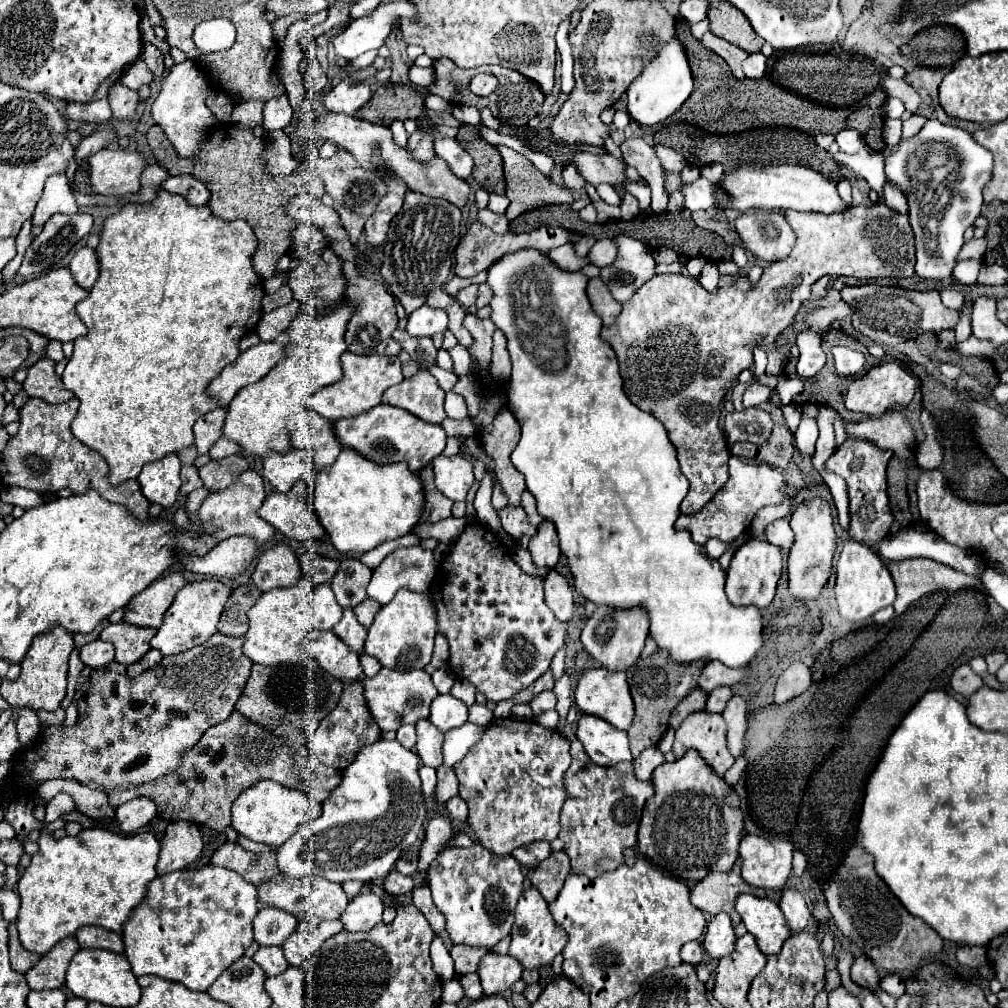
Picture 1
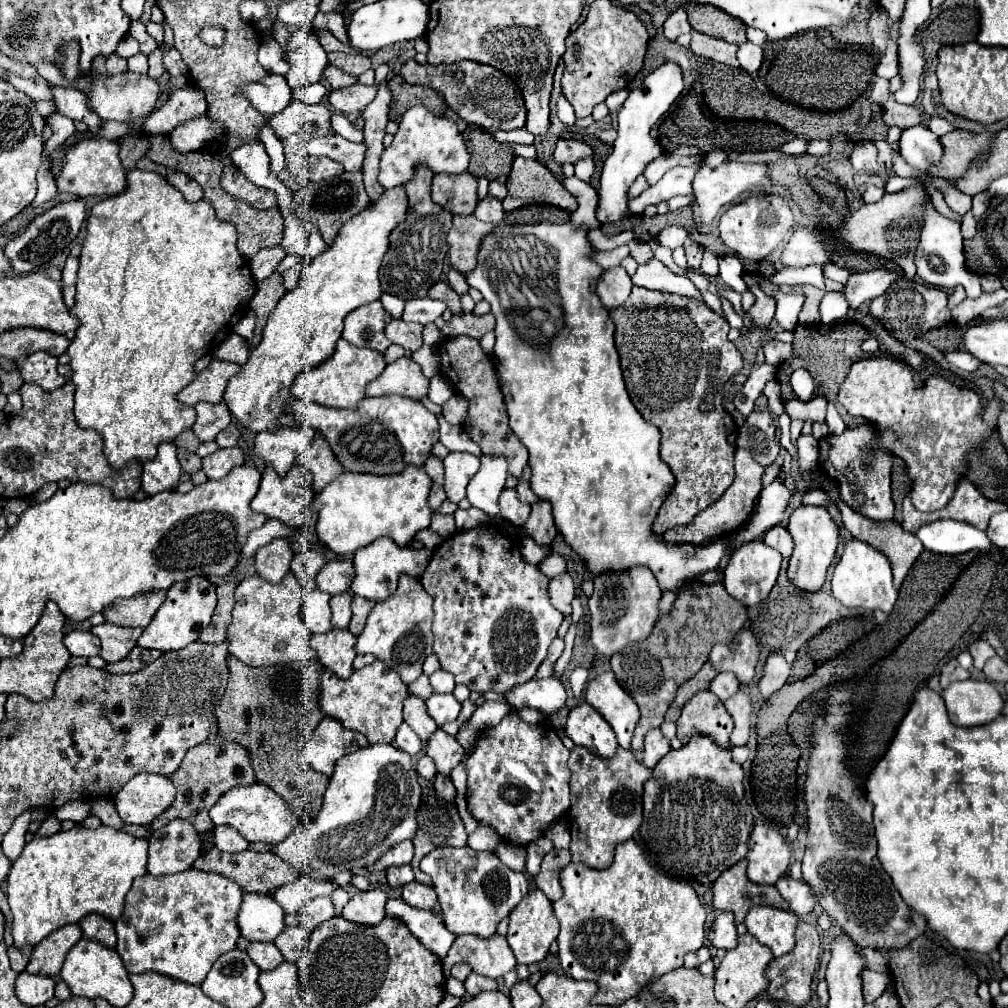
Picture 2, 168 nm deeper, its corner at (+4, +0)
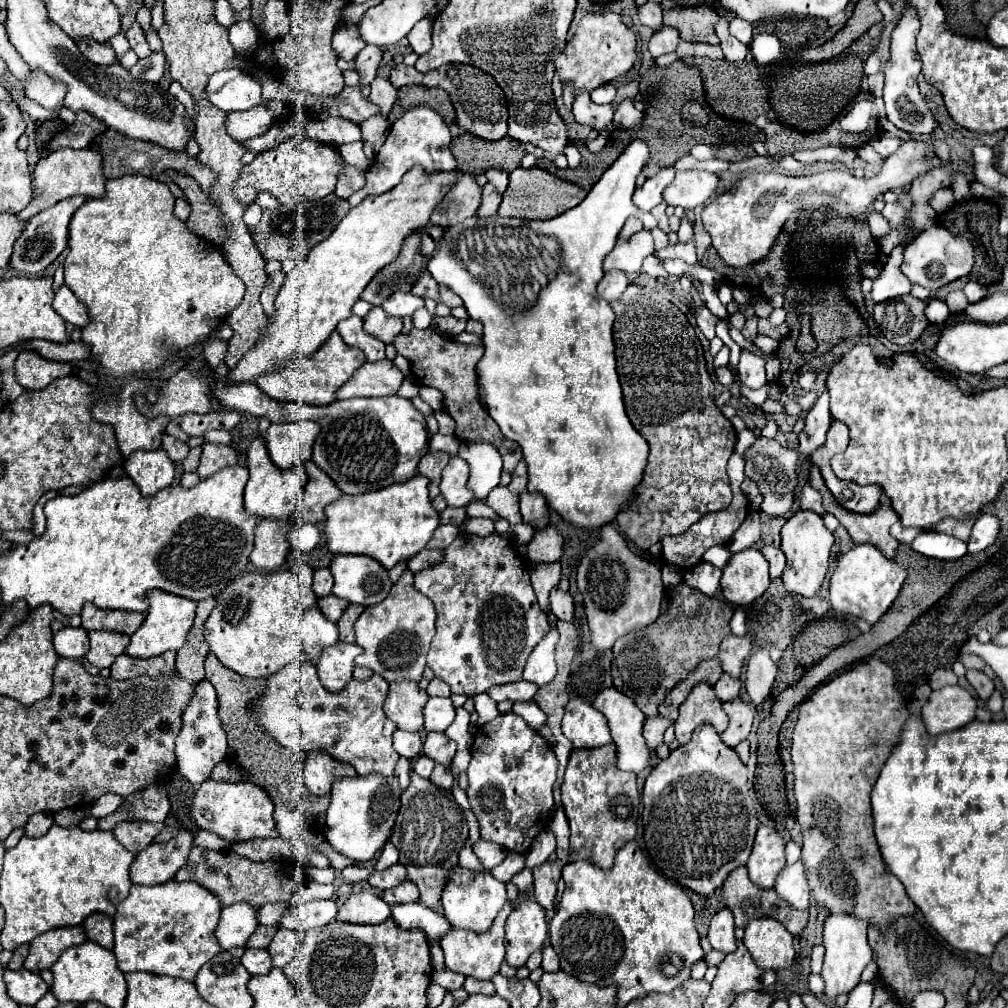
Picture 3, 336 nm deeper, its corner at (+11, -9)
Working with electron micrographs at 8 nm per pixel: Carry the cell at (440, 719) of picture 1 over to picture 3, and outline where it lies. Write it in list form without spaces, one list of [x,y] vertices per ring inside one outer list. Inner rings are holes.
[[[430,697],[424,707],[426,731],[446,731],[454,721],[454,705],[448,697]]]

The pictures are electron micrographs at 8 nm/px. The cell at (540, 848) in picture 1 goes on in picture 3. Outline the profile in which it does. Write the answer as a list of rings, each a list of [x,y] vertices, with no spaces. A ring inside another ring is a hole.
[[[544,829],[536,837],[536,841],[532,841],[532,845],[530,845],[528,853],[526,853],[526,865],[524,867],[534,869],[534,867],[546,863],[548,857],[554,853],[554,849],[556,849],[556,837],[554,837],[554,833],[550,829]]]

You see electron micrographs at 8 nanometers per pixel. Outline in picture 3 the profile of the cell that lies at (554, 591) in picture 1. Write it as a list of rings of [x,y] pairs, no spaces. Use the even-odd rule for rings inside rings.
[[[552,589],[550,593],[550,609],[560,621],[572,621],[574,617],[574,601],[570,593],[564,593],[560,589]]]

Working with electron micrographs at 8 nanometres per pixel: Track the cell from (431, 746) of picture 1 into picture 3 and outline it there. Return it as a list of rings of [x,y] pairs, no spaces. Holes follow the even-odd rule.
[[[410,681],[392,683],[390,693],[384,701],[384,713],[390,721],[398,725],[398,729],[420,733],[424,729],[422,709],[428,701],[428,695],[412,685]]]

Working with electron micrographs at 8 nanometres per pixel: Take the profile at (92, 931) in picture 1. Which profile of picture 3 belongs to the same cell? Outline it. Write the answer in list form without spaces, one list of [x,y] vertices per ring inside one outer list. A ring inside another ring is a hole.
[[[94,913],[82,923],[86,931],[86,939],[102,945],[104,949],[112,949],[114,945],[114,935],[112,935],[112,917],[104,917],[102,913]]]

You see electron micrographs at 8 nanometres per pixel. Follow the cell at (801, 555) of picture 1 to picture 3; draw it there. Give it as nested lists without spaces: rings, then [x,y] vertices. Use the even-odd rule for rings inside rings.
[[[798,511],[794,513],[782,527],[782,551],[786,555],[786,569],[782,581],[786,591],[792,595],[812,597],[820,589],[826,573],[828,573],[828,555],[834,543],[832,533],[824,527],[822,517],[814,511]]]

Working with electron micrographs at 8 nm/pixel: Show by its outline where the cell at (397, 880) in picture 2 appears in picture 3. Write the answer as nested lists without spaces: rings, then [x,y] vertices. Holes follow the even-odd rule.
[[[396,863],[396,865],[384,869],[382,873],[374,873],[374,875],[368,879],[368,883],[370,883],[372,887],[380,889],[380,891],[392,889],[392,887],[404,883],[404,881],[406,881],[406,869],[404,869],[404,865],[400,865],[400,863]]]

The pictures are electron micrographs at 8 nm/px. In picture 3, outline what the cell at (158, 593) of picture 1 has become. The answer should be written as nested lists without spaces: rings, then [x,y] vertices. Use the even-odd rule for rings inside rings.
[[[88,603],[84,605],[80,615],[82,615],[82,627],[86,631],[106,629],[106,631],[118,631],[118,633],[126,633],[126,635],[132,635],[146,619],[146,611],[136,613],[136,611],[98,609],[98,607],[88,605]]]

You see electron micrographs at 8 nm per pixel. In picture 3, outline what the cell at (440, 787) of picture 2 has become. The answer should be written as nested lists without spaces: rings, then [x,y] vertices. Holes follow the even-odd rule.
[[[436,765],[432,775],[430,775],[430,781],[436,785],[436,787],[442,787],[442,789],[452,789],[454,785],[454,777],[450,773],[450,769],[444,769],[444,765]]]

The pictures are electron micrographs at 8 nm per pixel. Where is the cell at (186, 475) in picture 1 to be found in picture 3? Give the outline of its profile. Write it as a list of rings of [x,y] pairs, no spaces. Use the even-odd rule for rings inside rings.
[[[162,435],[162,449],[168,453],[168,457],[174,461],[174,463],[182,463],[186,459],[186,455],[190,453],[190,447],[170,435]]]

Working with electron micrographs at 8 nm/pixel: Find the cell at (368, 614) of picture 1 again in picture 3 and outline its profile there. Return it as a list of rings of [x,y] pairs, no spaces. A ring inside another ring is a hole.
[[[348,605],[348,609],[344,611],[344,615],[338,621],[338,629],[340,629],[340,641],[344,643],[354,643],[354,623],[356,619],[362,615],[364,607],[362,605]]]

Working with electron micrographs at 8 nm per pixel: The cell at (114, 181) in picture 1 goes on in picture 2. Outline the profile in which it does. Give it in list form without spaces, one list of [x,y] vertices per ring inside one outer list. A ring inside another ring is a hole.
[[[87,138],[77,142],[75,146],[67,148],[65,160],[61,164],[61,172],[55,176],[55,182],[59,192],[71,194],[71,196],[115,196],[125,190],[125,168],[119,160],[119,146],[111,140],[103,138]]]

